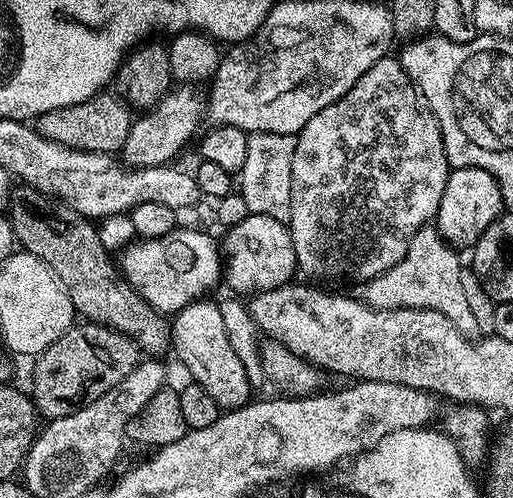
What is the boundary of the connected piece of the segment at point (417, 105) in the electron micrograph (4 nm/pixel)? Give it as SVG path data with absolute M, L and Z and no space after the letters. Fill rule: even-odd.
M386 54L343 98L331 102L331 106L323 106L307 126L296 135L297 146L295 148L294 161L291 167L291 206L287 227L293 234L293 245L297 255L297 263L302 273L309 276L326 276L329 280L361 280L368 282L376 276L382 276L395 262L399 262L407 254L407 246L411 238L421 228L426 227L436 217L439 210L439 202L443 198L443 190L449 181L450 166L447 162L447 154L443 146L443 134L431 106L421 95L413 79L403 70L400 59Z

